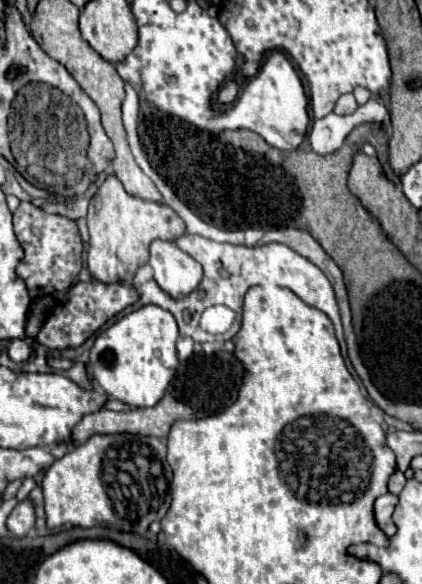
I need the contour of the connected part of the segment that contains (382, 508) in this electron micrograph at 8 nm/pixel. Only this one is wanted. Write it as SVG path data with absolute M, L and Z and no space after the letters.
M383 494L375 500L375 508L373 508L373 514L375 514L375 522L377 526L387 534L387 536L393 536L395 534L395 524L391 520L393 516L393 510L397 506L397 496L395 494Z

